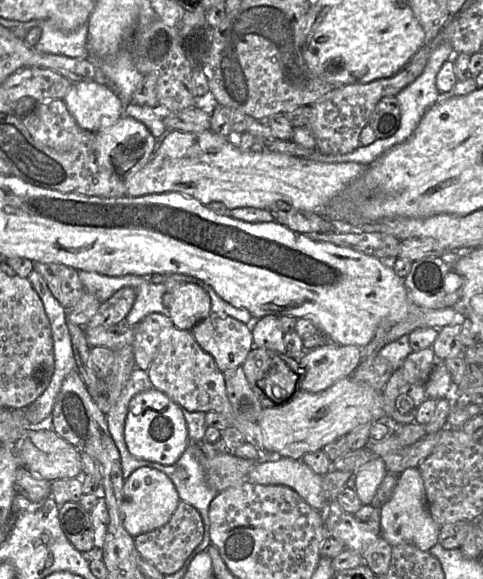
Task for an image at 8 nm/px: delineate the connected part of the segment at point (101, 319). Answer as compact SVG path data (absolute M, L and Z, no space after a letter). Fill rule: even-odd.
M124 287L115 292L109 299L101 303L95 315L83 327L108 327L123 322L130 312L136 298L136 291L132 287Z

